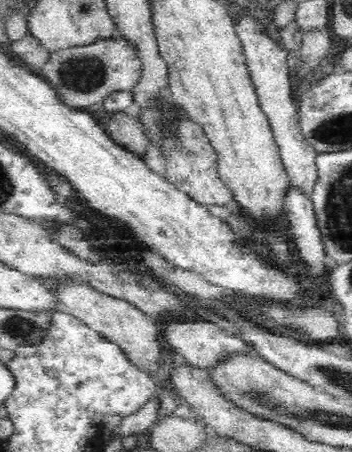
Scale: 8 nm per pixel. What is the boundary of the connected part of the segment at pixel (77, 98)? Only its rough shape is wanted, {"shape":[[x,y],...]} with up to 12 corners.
{"shape":[[117,30],[54,50],[41,67],[61,102],[83,110],[131,90],[141,71]]}

